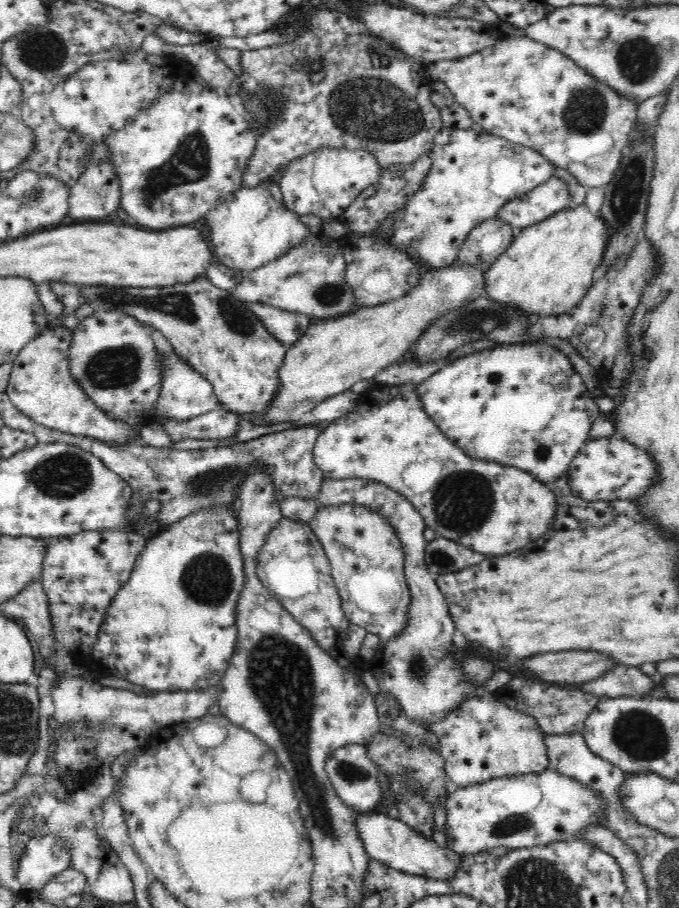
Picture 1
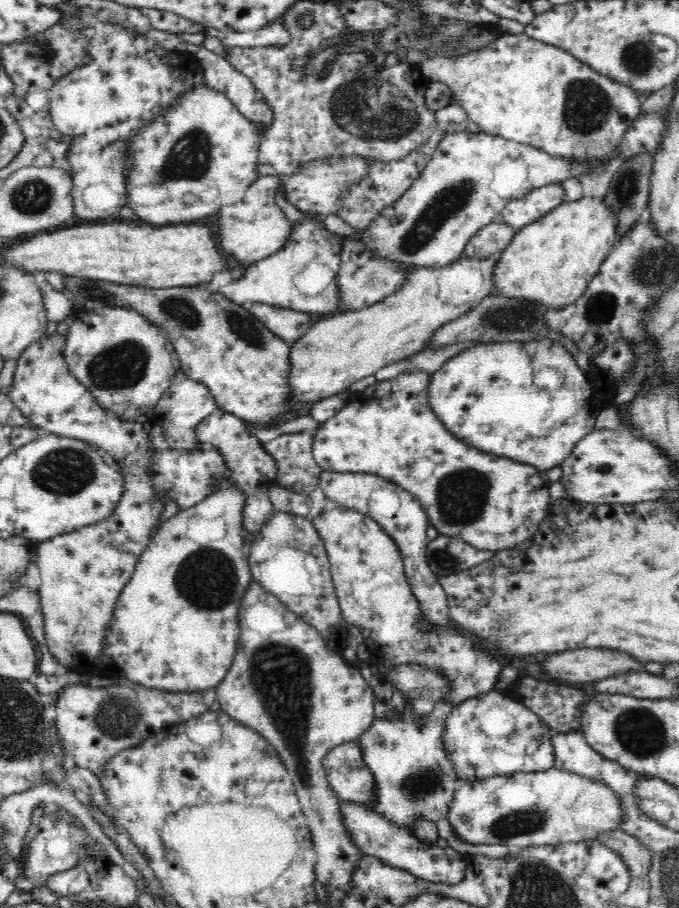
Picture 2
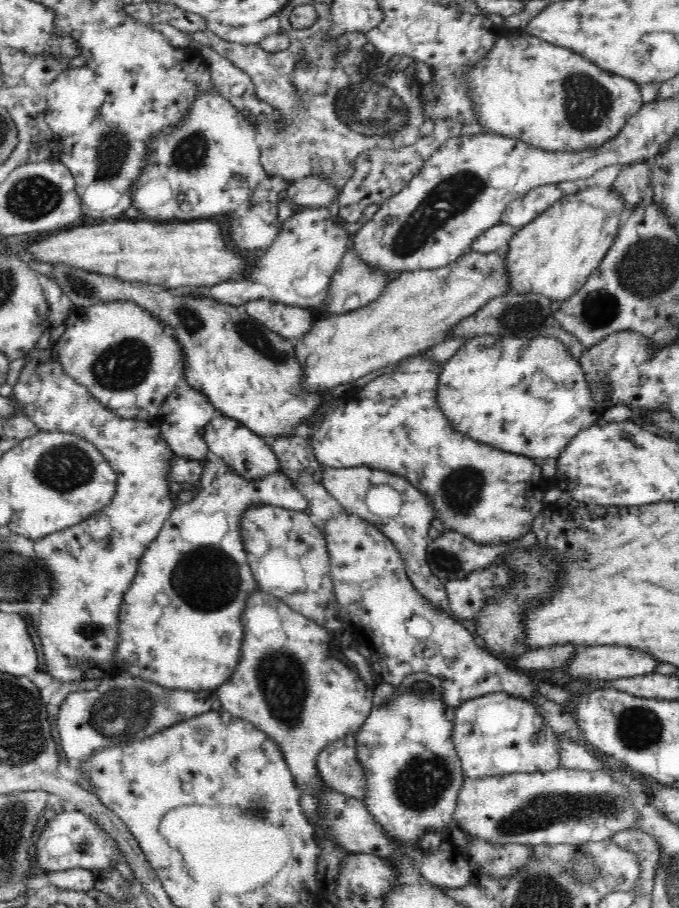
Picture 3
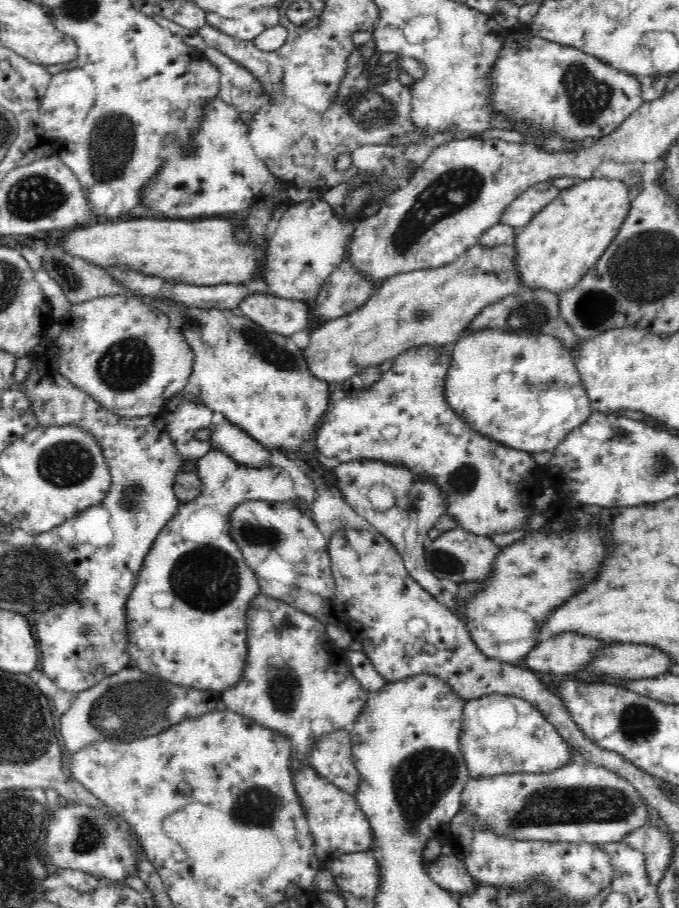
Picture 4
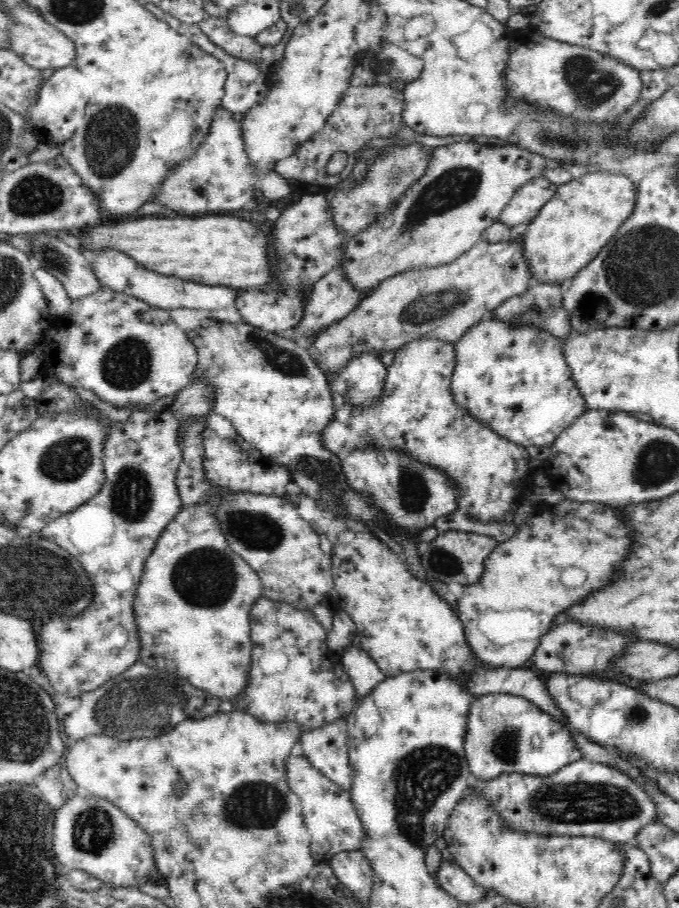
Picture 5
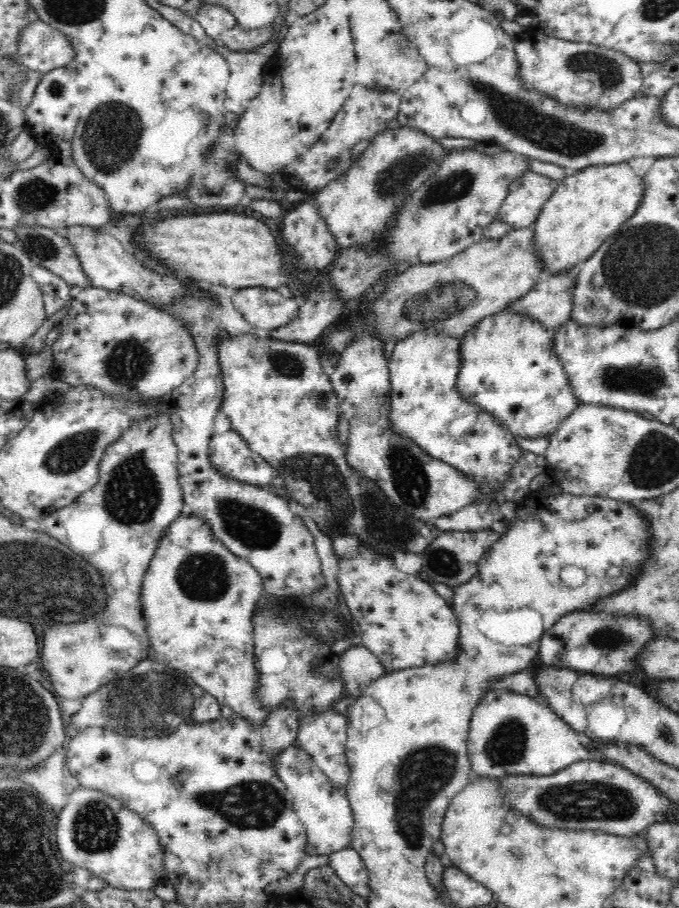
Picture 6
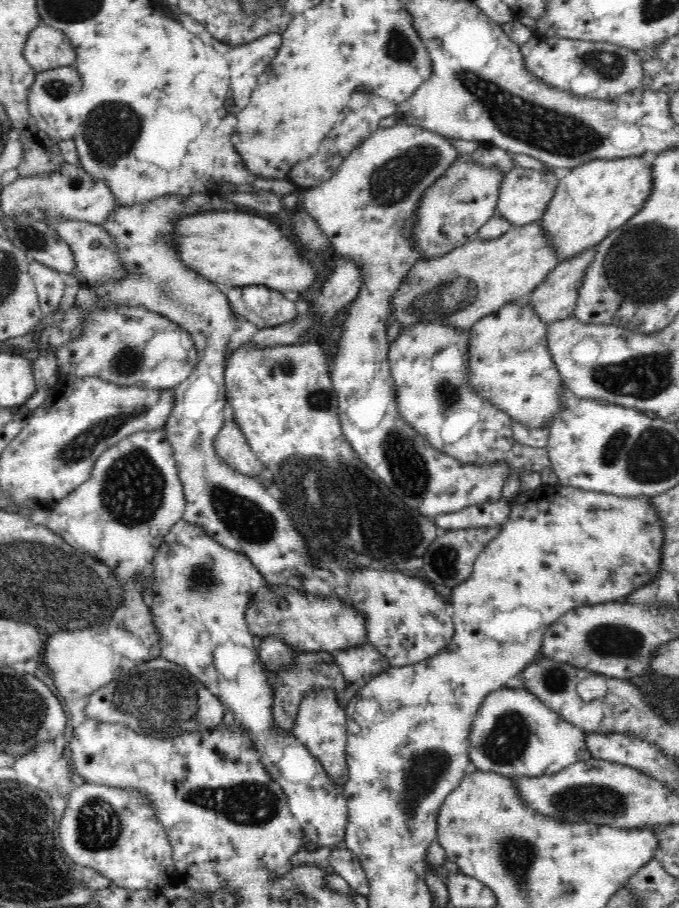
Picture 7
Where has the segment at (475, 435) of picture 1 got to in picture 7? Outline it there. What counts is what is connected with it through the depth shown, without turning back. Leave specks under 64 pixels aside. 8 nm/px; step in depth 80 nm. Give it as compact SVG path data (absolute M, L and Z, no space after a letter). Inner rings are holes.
M530 293L482 317L469 330L470 389L528 428L552 426L568 406L563 404L562 376L550 355L547 324L532 308Z

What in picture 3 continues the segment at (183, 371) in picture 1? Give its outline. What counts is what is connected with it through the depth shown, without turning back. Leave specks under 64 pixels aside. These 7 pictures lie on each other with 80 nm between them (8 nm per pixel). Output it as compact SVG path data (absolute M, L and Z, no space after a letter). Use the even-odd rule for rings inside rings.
M186 378L182 379L178 388L164 400L157 415L162 439L176 455L189 459L203 459L210 454L210 451L201 432L214 418L214 412L215 407L207 400L207 396L191 388Z

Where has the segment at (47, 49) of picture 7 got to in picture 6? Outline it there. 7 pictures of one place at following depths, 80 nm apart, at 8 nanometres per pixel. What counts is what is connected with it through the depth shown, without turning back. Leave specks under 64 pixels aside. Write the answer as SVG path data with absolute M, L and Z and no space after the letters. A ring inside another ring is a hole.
M36 16L20 32L17 60L41 73L69 66L75 59L75 50L69 41L63 33Z

